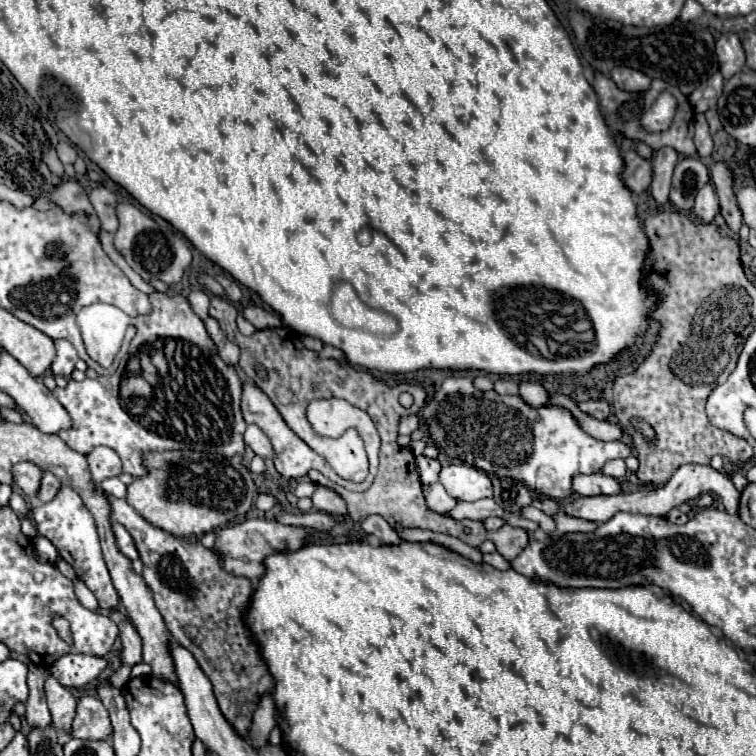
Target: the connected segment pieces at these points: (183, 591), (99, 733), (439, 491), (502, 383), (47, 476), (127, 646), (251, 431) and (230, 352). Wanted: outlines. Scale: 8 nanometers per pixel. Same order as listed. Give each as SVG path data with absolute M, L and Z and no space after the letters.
M108 495L108 499L112 507L110 521L122 523L138 547L138 555L144 563L142 577L152 591L154 603L164 617L168 631L176 643L186 647L198 659L214 687L220 711L244 737L262 695L270 693L274 687L274 679L270 677L268 667L244 625L244 609L252 595L250 579L228 575L220 567L220 559L214 551L204 549L190 539L172 537L150 525L126 503L126 499L118 499L114 495Z
M86 695L78 701L70 735L76 739L106 739L112 735L108 711L98 697Z
M440 483L424 485L424 497L426 497L426 505L436 513L446 513L450 511L450 507L456 507L458 503L452 495L446 493L446 489Z
M498 377L494 381L494 391L500 395L518 395L518 385L508 377Z
M42 471L42 483L40 483L40 489L38 489L36 499L40 503L46 503L46 501L54 499L54 495L58 493L58 489L60 489L60 481L54 477L54 473Z
M118 609L110 611L110 619L120 629L120 641L122 641L120 661L124 665L136 665L136 663L140 663L142 661L142 641L140 641L140 635L136 633L134 625L130 623L130 619L124 613L120 613Z
M248 425L246 433L244 433L244 441L246 445L260 457L264 459L274 459L274 449L272 449L272 443L268 441L268 437L256 427L256 425Z
M206 317L206 319L204 319L204 325L206 325L208 335L212 337L212 341L214 341L216 347L218 347L220 357L222 357L226 363L236 365L236 363L238 363L238 345L236 345L234 341L226 339L226 335L222 333L222 329L218 327L218 321L216 321L214 317Z

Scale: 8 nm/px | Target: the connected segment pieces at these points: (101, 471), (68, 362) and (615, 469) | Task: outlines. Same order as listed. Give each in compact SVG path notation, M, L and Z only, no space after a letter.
M94 447L94 451L90 451L86 455L86 461L88 461L88 469L92 473L92 481L96 485L100 485L102 479L106 479L106 477L114 477L114 475L122 473L120 457L108 447Z
M56 339L54 345L56 345L56 359L52 363L52 371L54 371L54 375L70 377L70 373L74 371L74 365L78 361L76 349L72 347L72 343L68 339Z
M610 461L610 463L606 463L606 467L602 467L602 471L606 475L618 479L618 477L622 477L626 473L626 465L624 465L624 461Z

